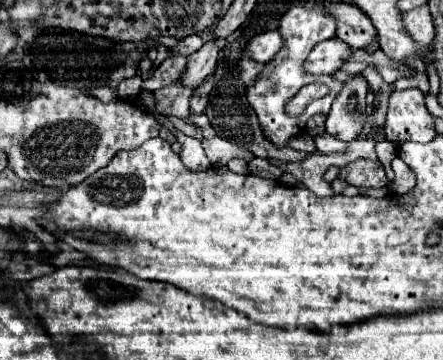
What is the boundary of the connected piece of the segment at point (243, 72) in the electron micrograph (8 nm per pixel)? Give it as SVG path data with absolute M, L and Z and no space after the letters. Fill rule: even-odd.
M242 58L240 62L240 76L242 76L242 82L246 84L246 86L250 86L258 76L260 76L260 72L264 70L264 64L256 64L252 58Z

